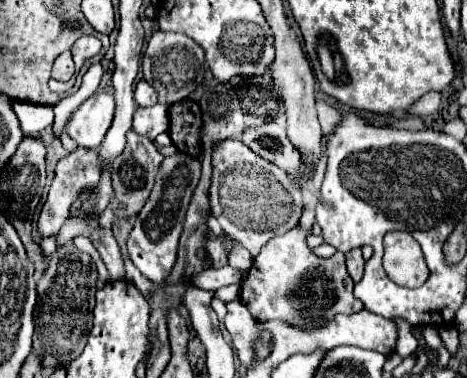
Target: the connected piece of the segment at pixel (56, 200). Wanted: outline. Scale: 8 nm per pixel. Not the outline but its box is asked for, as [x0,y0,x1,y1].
[38,148,100,236]

